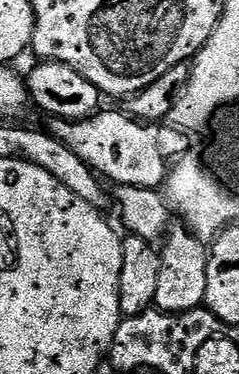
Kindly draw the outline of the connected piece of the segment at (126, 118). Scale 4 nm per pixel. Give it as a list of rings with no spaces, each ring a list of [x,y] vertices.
[[[98,111],[96,116],[88,116],[86,120],[54,119],[51,131],[68,148],[75,150],[75,154],[83,158],[98,177],[113,180],[114,185],[160,189],[167,179],[167,163],[154,129],[124,111],[105,111]]]

